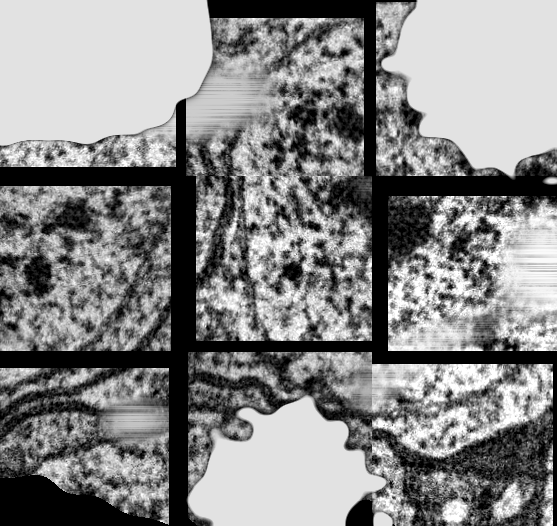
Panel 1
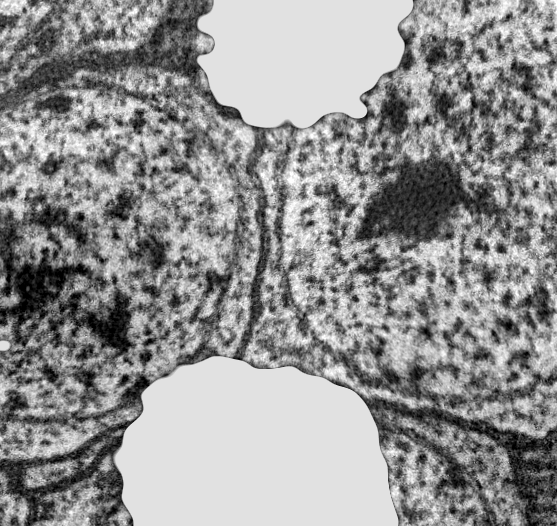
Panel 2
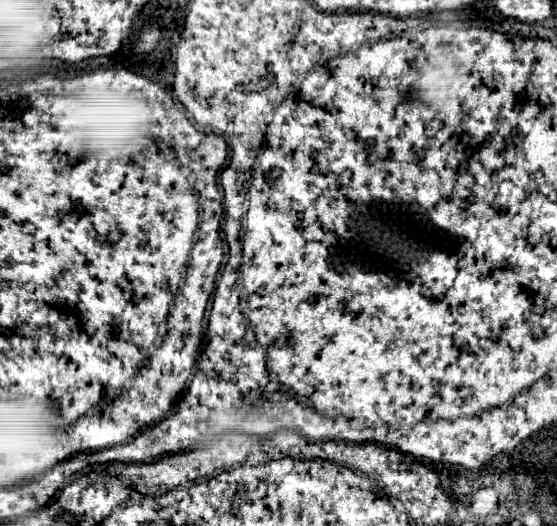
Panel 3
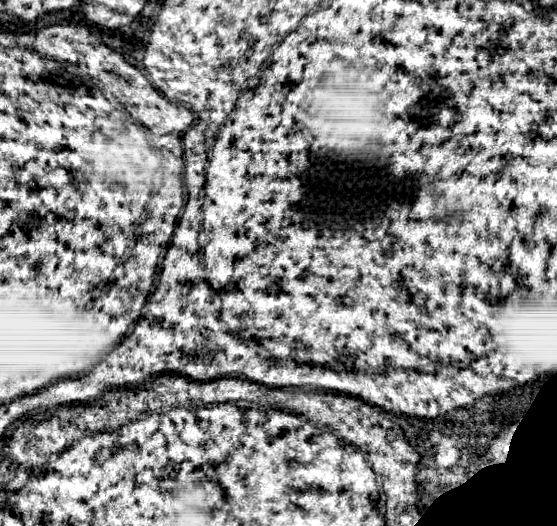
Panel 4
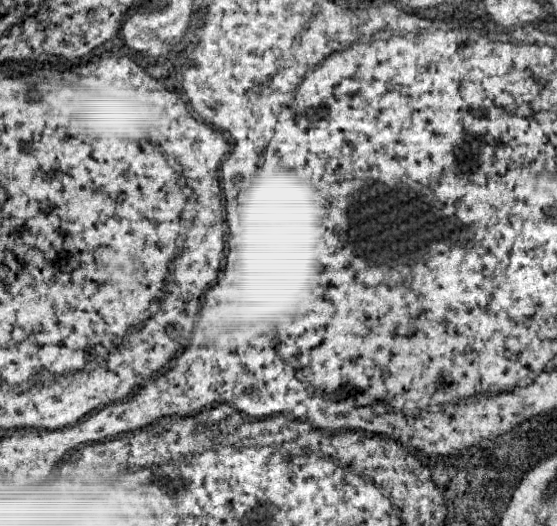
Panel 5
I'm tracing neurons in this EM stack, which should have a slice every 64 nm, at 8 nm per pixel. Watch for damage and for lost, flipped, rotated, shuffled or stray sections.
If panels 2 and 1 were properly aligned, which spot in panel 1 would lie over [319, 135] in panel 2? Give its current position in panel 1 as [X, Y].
[269, 125]

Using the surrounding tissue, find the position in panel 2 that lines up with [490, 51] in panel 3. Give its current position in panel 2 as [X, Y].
[505, 3]

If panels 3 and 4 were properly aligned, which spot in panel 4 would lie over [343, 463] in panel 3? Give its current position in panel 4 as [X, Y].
[300, 411]

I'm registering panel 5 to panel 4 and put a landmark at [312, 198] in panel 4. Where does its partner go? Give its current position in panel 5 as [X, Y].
[358, 231]

